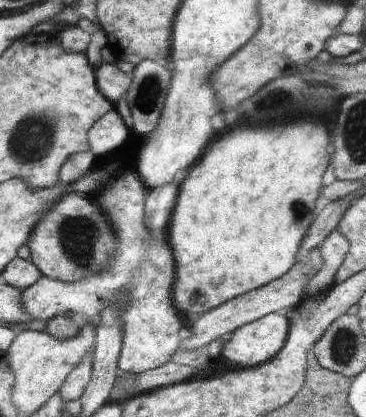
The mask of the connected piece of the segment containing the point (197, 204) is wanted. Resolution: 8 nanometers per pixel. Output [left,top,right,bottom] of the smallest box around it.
[171,119,333,317]

